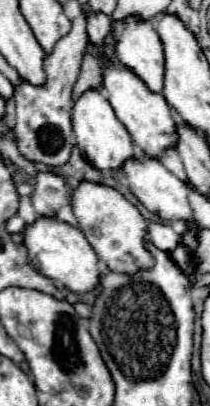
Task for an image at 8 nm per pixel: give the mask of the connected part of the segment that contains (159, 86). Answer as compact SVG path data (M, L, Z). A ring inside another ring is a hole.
M127 16L125 20L111 20L111 34L115 38L115 56L119 62L129 66L153 92L163 90L163 66L165 66L165 56L163 56L163 44L151 24L151 20L139 20L135 16Z

